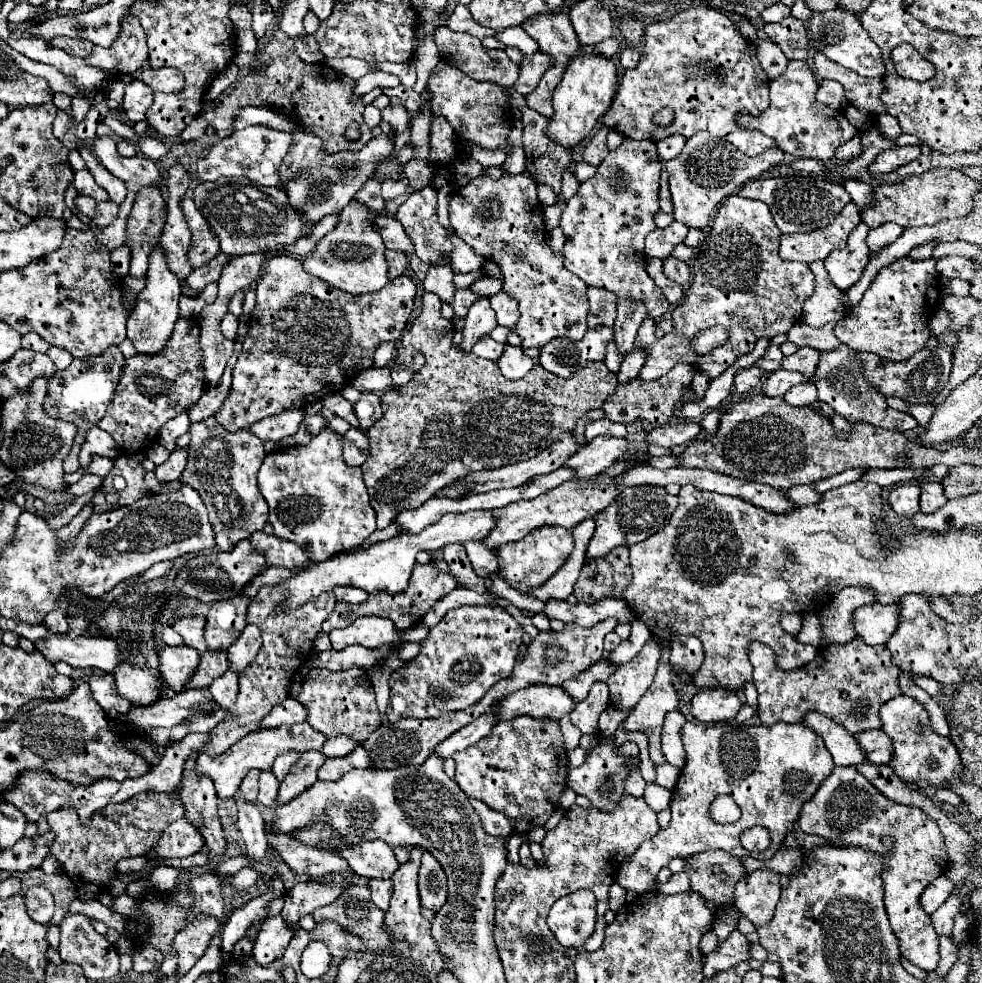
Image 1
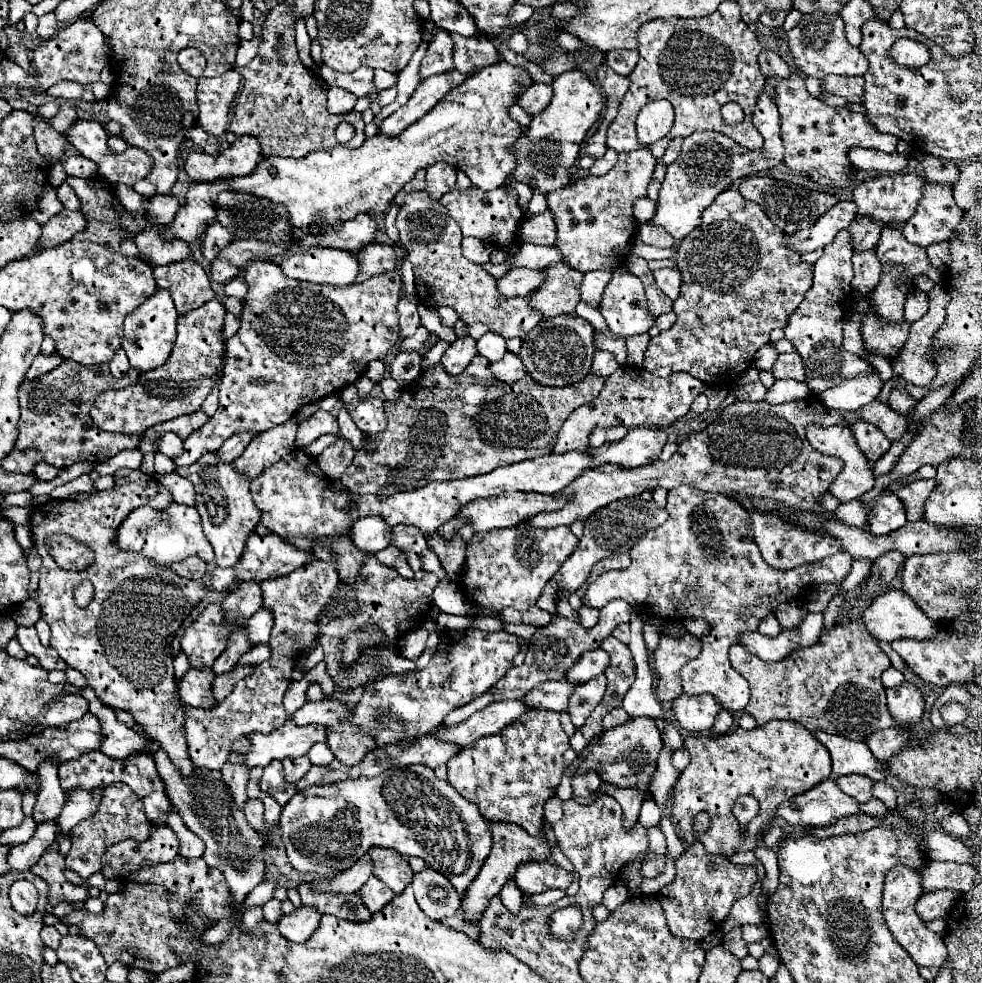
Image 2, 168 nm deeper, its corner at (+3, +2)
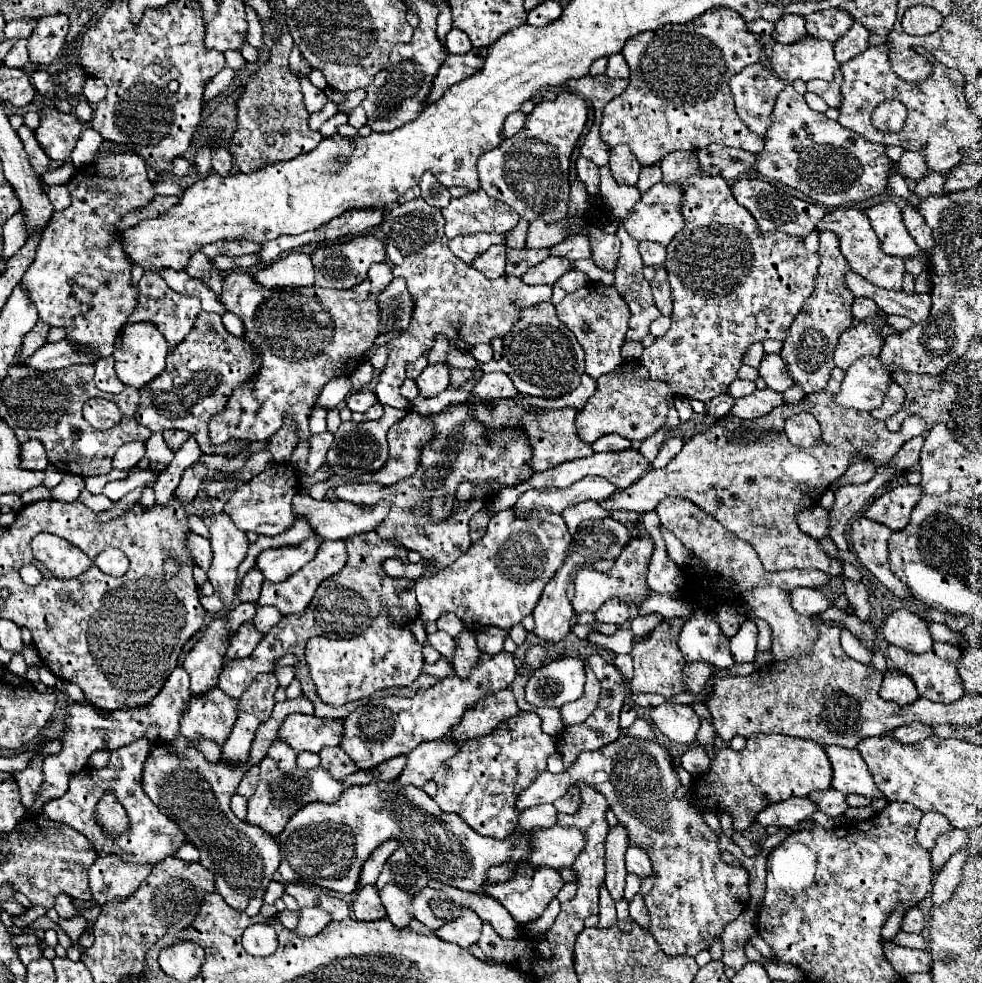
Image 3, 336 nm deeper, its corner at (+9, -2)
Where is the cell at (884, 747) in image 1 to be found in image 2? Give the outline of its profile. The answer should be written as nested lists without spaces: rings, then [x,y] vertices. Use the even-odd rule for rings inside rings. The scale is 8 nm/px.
[[[890,727],[884,731],[876,731],[866,739],[866,745],[870,747],[870,751],[874,753],[874,757],[880,763],[888,763],[888,759],[892,755],[896,755],[900,749],[906,747],[906,743],[910,741],[910,733],[902,731],[898,727]]]

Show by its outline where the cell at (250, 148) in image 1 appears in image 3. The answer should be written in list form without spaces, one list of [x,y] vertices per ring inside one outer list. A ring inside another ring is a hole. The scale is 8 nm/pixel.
[[[178,157],[174,159],[172,163],[172,169],[170,169],[170,175],[176,175],[176,177],[184,177],[190,173],[190,163],[184,159],[184,157]]]

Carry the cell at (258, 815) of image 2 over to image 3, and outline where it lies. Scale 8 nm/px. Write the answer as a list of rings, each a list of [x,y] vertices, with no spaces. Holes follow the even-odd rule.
[[[238,793],[232,795],[230,807],[232,807],[232,811],[234,811],[234,815],[236,815],[238,819],[244,819],[244,817],[246,817],[246,803],[248,803],[246,797],[242,797],[242,795],[238,795]]]

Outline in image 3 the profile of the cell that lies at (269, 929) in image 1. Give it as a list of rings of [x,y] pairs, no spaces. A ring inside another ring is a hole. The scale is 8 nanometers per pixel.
[[[306,907],[306,909],[300,909],[300,925],[296,929],[298,935],[306,935],[306,937],[312,937],[312,935],[318,935],[318,931],[322,931],[328,923],[330,923],[330,915],[322,909],[316,909],[316,907]]]

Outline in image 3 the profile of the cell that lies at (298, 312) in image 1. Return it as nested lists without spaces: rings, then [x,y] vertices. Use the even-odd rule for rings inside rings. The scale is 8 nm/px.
[[[386,261],[370,267],[366,279],[346,291],[336,289],[320,289],[320,287],[302,287],[302,289],[264,289],[258,285],[248,273],[232,271],[224,277],[224,287],[220,293],[220,303],[226,311],[238,315],[244,321],[246,333],[244,339],[254,345],[262,359],[260,373],[254,377],[254,381],[242,385],[234,391],[230,397],[226,409],[220,415],[214,415],[210,419],[210,437],[212,443],[224,443],[232,437],[236,439],[248,439],[248,441],[266,441],[272,437],[280,427],[284,417],[292,417],[298,423],[300,439],[308,439],[308,415],[322,391],[322,387],[332,379],[340,375],[350,375],[354,367],[362,361],[366,351],[372,347],[374,339],[378,337],[378,295],[384,291],[384,287],[392,281],[392,269]]]

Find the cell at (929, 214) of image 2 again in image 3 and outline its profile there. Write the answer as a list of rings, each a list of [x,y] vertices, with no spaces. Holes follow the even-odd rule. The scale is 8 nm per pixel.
[[[928,173],[916,183],[914,189],[914,193],[920,195],[922,199],[928,195],[942,195],[942,191],[944,191],[944,177],[940,173]]]

